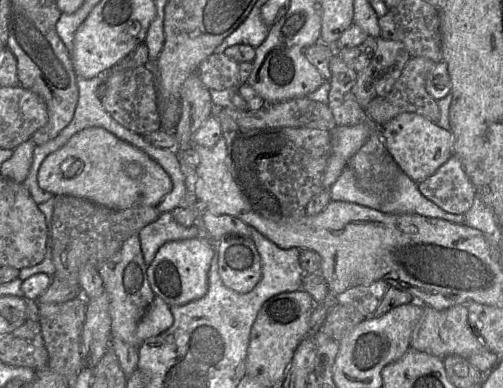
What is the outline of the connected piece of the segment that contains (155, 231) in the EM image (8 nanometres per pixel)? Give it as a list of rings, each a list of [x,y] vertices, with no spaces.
[[[162,212],[157,220],[146,225],[139,232],[144,261],[151,264],[159,248],[168,241],[178,241],[206,236],[196,225],[185,227],[177,223],[171,212]]]

